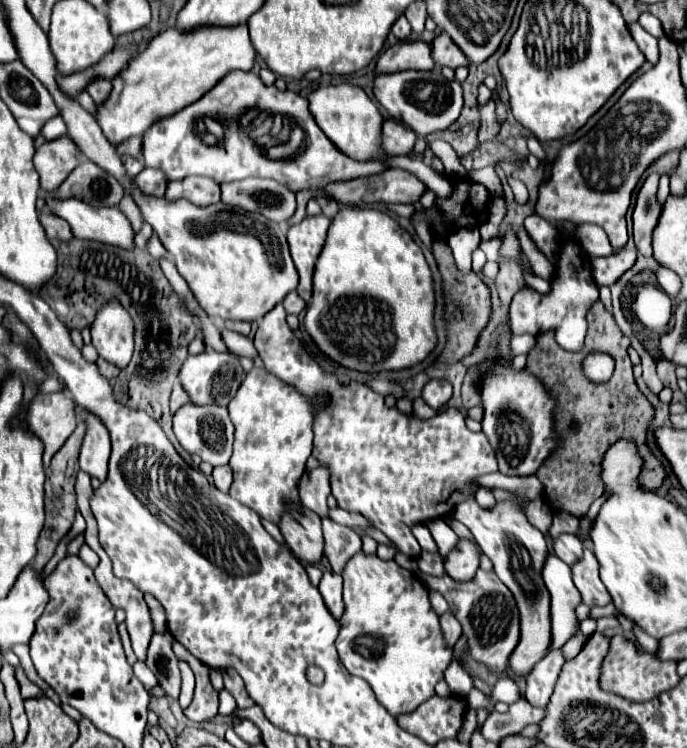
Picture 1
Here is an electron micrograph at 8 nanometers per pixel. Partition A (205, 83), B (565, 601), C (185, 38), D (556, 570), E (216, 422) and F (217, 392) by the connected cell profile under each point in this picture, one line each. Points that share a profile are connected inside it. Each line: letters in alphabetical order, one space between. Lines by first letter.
A C
B D
E
F

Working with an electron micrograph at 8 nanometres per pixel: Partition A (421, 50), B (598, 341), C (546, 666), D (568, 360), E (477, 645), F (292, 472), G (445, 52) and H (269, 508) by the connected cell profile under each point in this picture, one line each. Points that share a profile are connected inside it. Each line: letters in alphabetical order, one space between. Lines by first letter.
A
B D
C
E
F H
G

